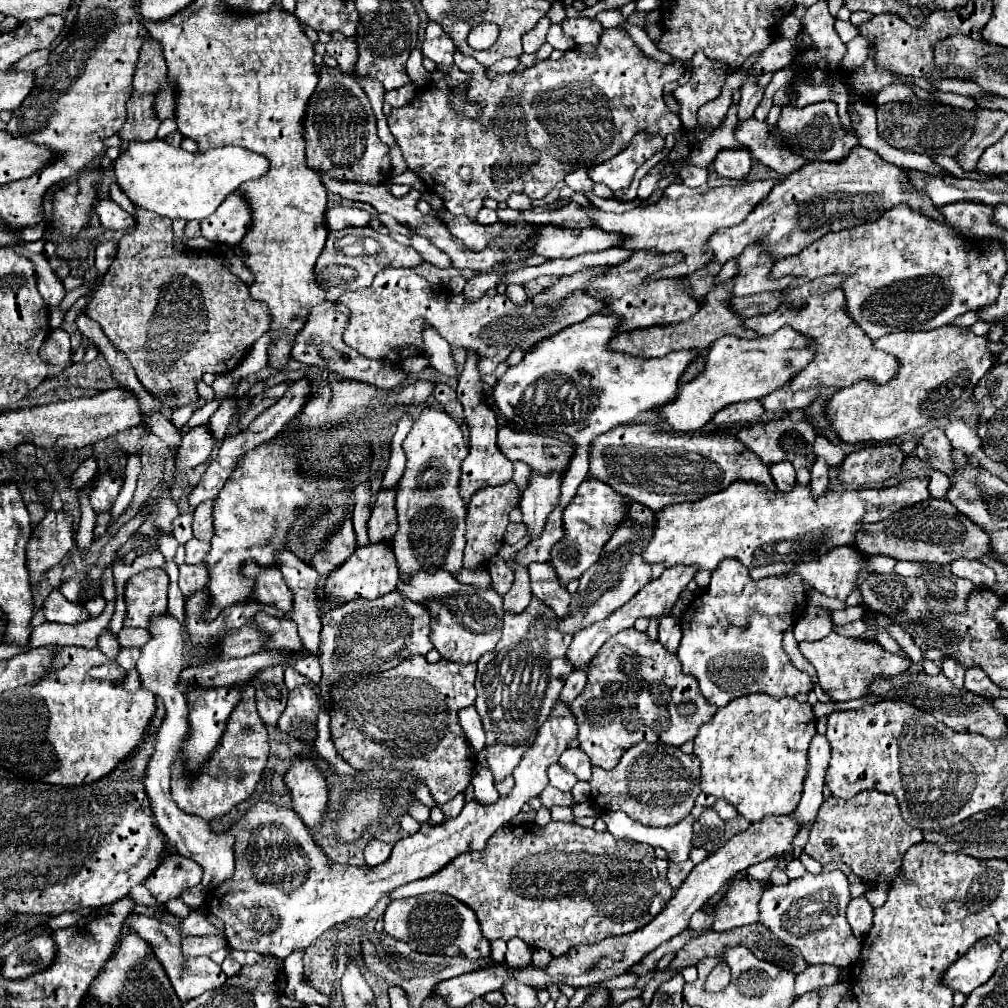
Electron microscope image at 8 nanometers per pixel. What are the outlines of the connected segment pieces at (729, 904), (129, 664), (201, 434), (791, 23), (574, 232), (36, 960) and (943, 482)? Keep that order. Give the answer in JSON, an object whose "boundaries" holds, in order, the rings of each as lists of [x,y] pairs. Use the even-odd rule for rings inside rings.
{"boundaries":[[[[749,876],[735,882],[733,888],[727,892],[727,896],[717,904],[713,928],[727,930],[755,922],[755,918],[759,916],[757,902],[765,892],[765,888],[769,888],[769,884],[761,884]]],[[[121,648],[117,654],[117,664],[123,670],[133,670],[137,658],[139,658],[139,648]]],[[[207,424],[191,428],[185,434],[185,438],[175,454],[177,472],[187,472],[187,470],[195,468],[197,464],[203,464],[211,456],[215,446],[217,446],[217,438],[211,434]]],[[[788,14],[783,18],[783,22],[779,24],[778,31],[780,32],[782,38],[787,38],[791,40],[791,37],[797,36],[802,28],[800,20],[798,20],[793,14]]],[[[541,226],[539,228],[539,240],[535,244],[535,254],[545,256],[545,258],[573,258],[579,254],[589,254],[589,252],[601,252],[607,248],[621,246],[621,240],[625,236],[617,236],[617,232],[601,232],[601,228],[559,228],[559,226]]],[[[47,934],[33,936],[27,944],[19,946],[7,956],[7,978],[19,980],[47,968],[53,962],[55,942]]],[[[933,469],[930,474],[929,492],[933,498],[946,498],[951,487],[949,478],[937,469]]]]}

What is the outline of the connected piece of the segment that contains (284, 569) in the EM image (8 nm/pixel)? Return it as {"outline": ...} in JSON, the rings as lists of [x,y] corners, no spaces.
{"outline":[[[279,548],[275,552],[275,566],[281,570],[281,574],[285,576],[285,584],[289,584],[289,590],[293,592],[293,612],[291,612],[291,620],[297,624],[299,628],[299,636],[301,642],[305,644],[305,650],[315,654],[319,650],[319,632],[321,632],[321,612],[319,612],[319,604],[317,604],[317,592],[321,586],[321,574],[311,568],[309,564],[301,562],[291,550],[287,548]]]}

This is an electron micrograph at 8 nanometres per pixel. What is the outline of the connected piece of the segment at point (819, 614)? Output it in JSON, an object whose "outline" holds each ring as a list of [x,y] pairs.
{"outline":[[[807,606],[805,612],[801,614],[801,618],[795,622],[795,640],[797,642],[803,642],[803,640],[809,640],[809,642],[821,640],[831,630],[833,630],[831,610]]]}

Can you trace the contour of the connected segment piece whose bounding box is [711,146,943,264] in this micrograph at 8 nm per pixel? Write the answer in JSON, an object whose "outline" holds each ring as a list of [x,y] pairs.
{"outline":[[[855,146],[845,160],[805,164],[801,170],[783,178],[781,184],[777,184],[773,192],[769,192],[769,196],[757,204],[757,208],[741,224],[717,230],[711,244],[713,260],[725,264],[727,260],[737,258],[743,248],[755,240],[761,242],[775,260],[781,260],[789,254],[801,252],[827,232],[867,222],[873,218],[873,214],[881,214],[899,202],[907,202],[911,208],[939,222],[943,220],[929,196],[925,192],[917,192],[907,182],[907,176],[899,166],[885,162],[869,148]]]}

